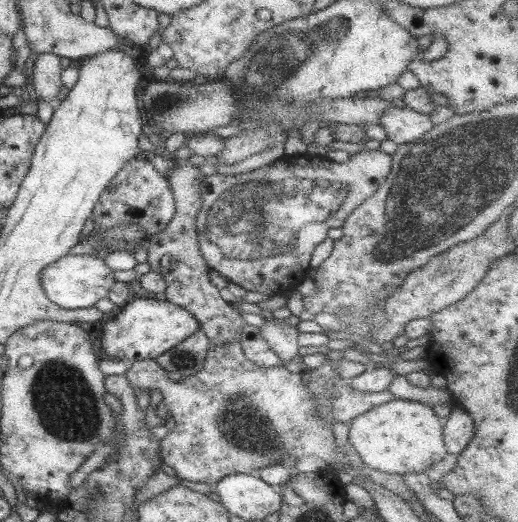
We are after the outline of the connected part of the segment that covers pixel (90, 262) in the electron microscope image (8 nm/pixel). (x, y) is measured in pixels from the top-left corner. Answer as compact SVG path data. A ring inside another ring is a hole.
M84 251L79 255L66 254L53 264L46 265L39 273L39 286L50 303L65 310L79 310L92 307L95 301L106 298L108 288L115 282L111 270L94 252Z

